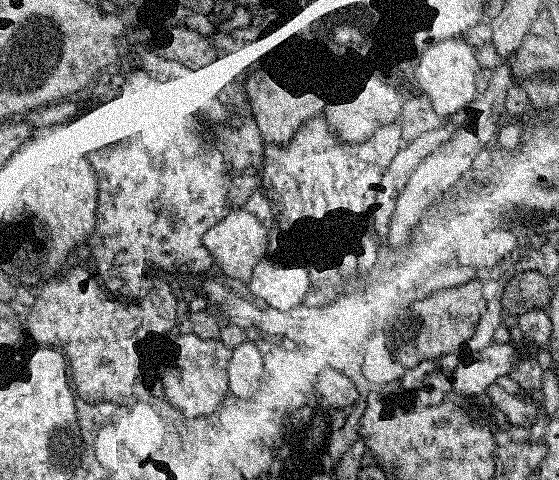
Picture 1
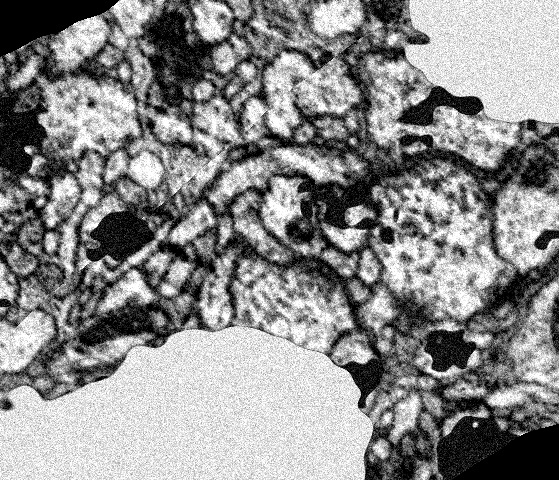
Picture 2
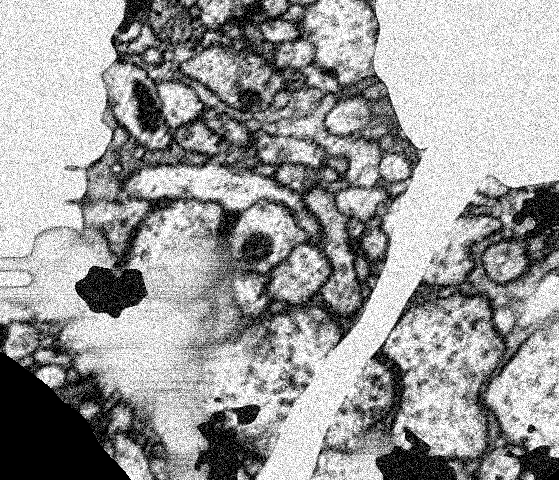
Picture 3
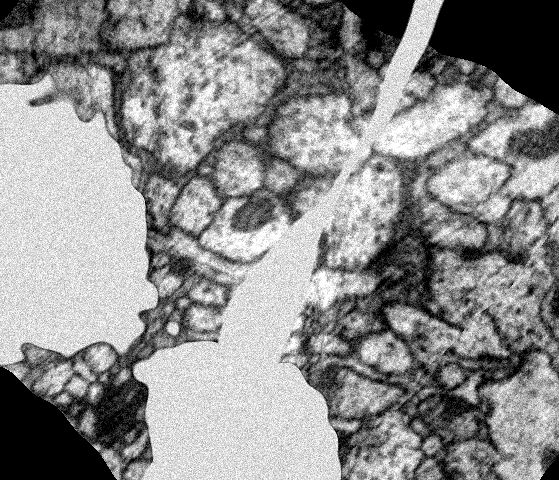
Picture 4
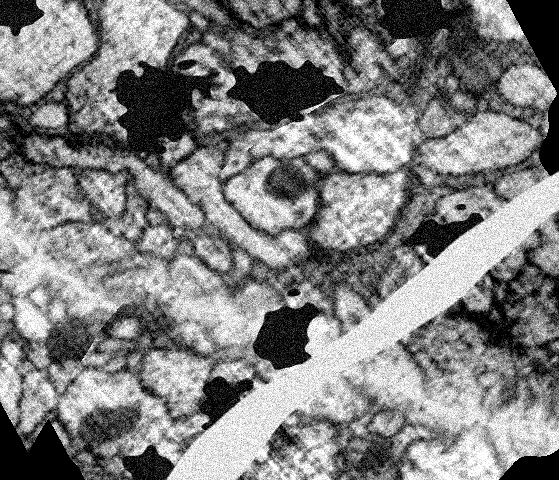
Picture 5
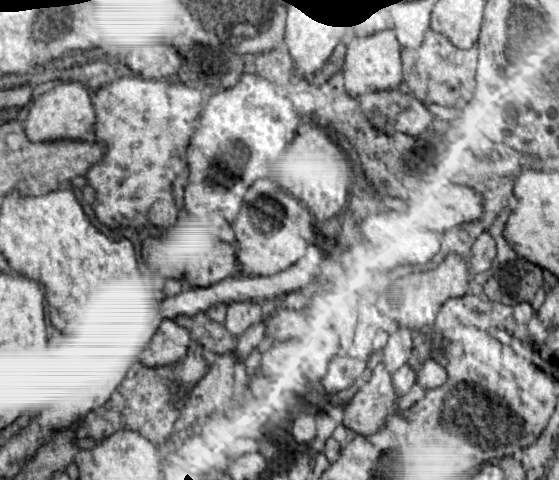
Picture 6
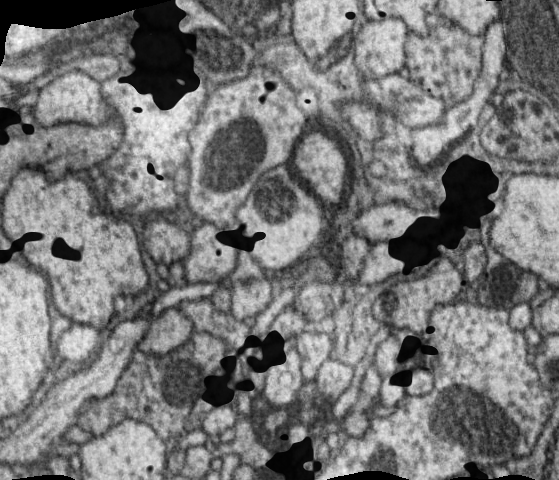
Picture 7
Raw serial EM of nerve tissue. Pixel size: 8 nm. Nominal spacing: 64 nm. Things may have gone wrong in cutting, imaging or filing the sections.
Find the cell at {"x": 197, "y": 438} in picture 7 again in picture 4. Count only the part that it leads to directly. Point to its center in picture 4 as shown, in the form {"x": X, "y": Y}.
{"x": 79, "y": 367}

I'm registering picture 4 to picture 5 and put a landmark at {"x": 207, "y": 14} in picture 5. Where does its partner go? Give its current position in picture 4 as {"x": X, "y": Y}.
{"x": 128, "y": 55}

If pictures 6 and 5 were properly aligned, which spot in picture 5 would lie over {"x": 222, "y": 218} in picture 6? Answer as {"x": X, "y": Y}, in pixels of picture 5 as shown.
{"x": 268, "y": 144}

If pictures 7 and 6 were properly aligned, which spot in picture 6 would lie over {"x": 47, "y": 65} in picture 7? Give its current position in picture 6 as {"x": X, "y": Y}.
{"x": 40, "y": 73}

